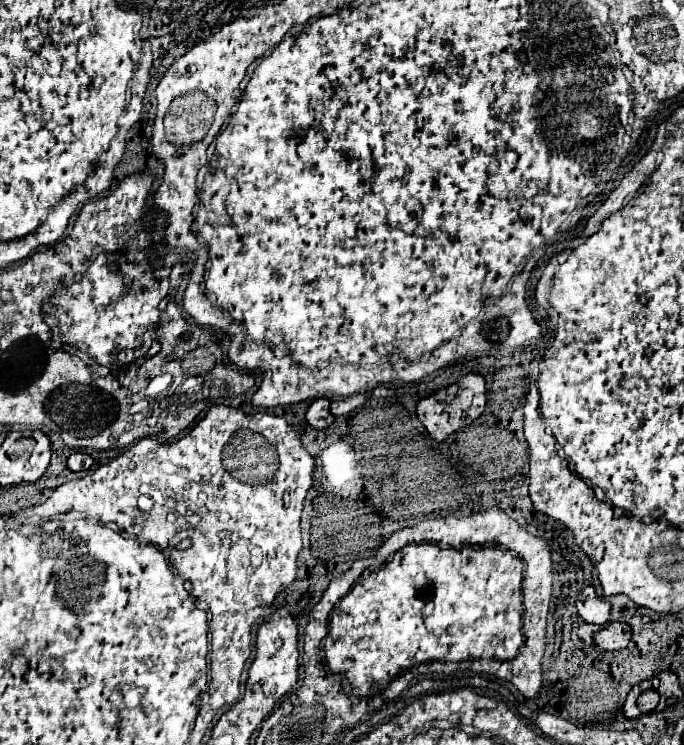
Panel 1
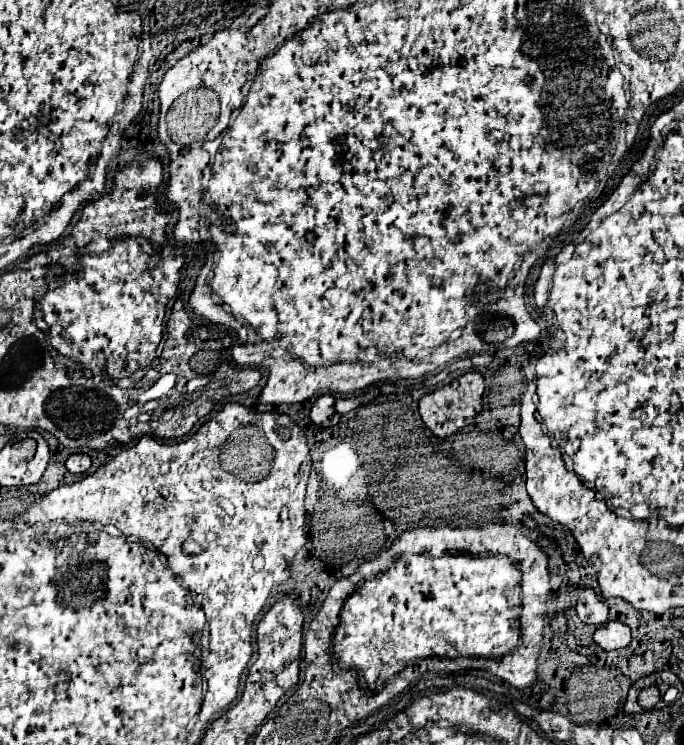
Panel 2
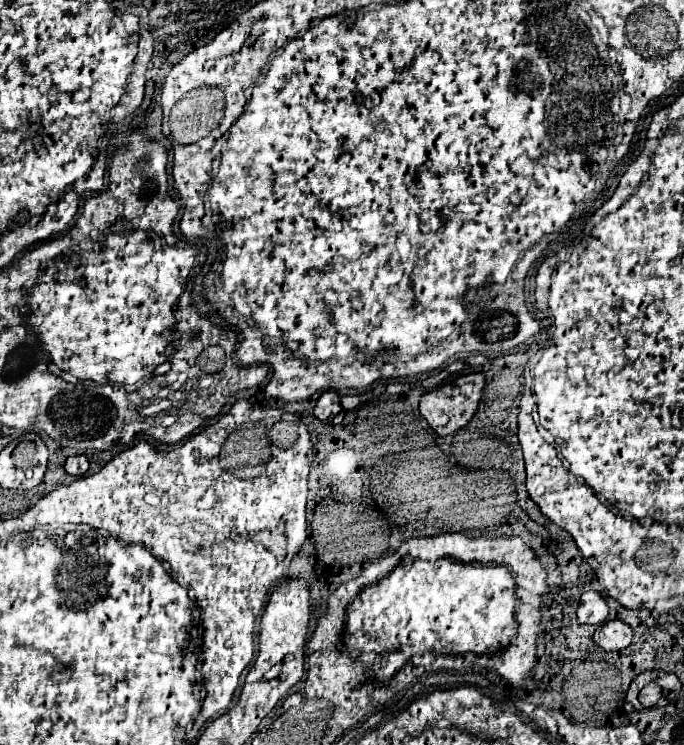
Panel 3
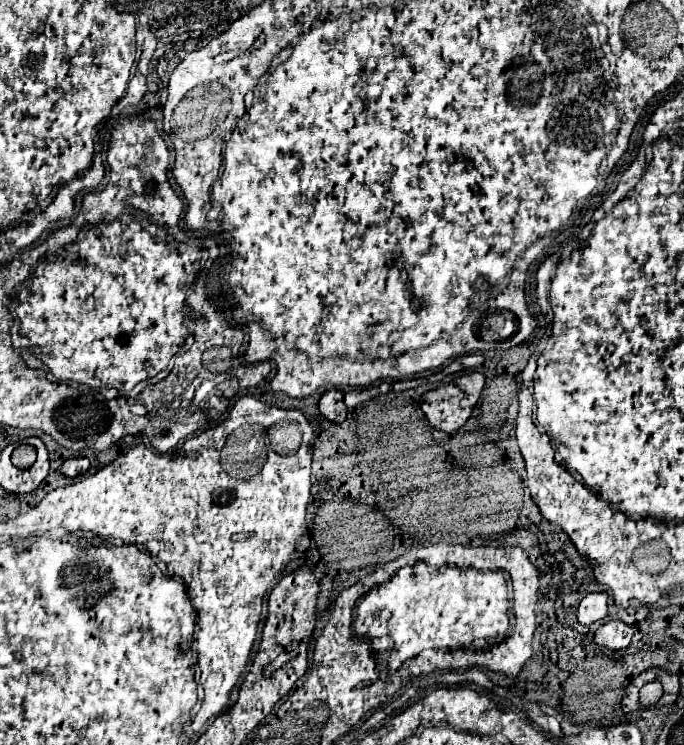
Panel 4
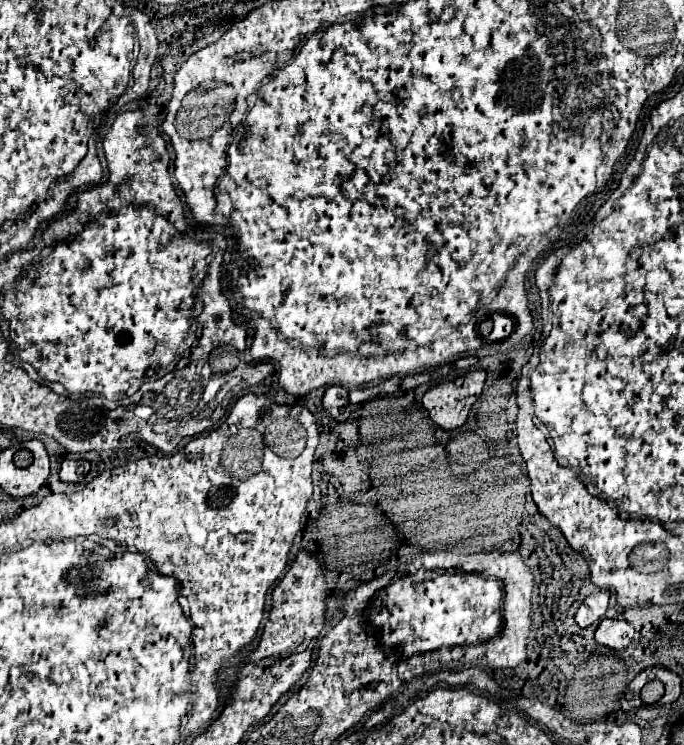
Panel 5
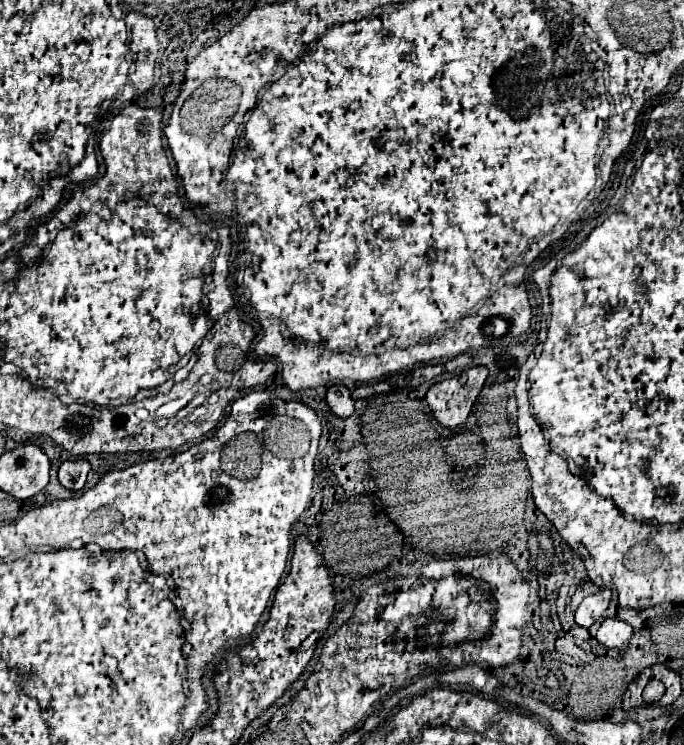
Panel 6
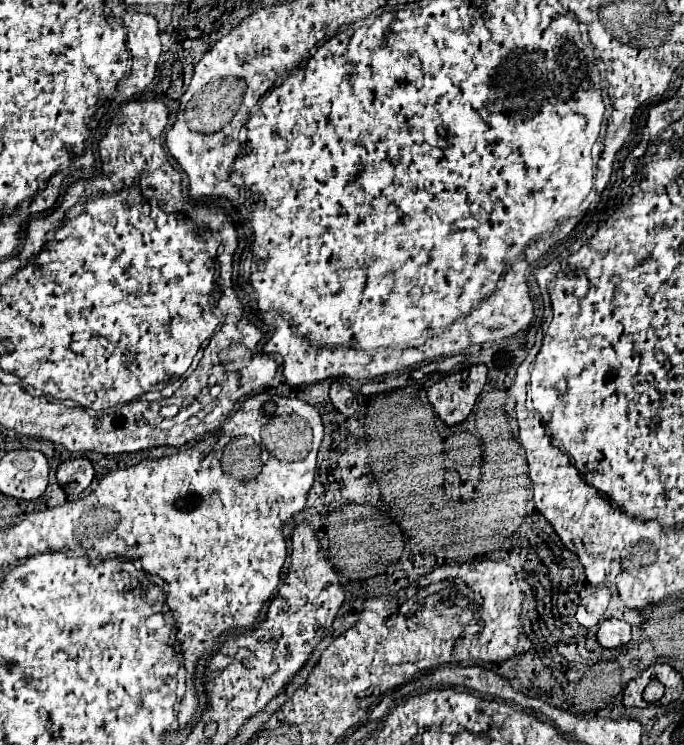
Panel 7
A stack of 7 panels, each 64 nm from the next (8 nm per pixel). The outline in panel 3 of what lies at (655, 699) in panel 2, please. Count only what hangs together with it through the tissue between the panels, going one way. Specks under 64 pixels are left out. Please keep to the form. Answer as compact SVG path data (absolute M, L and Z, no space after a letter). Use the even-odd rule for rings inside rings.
M648 684L648 686L644 686L644 688L640 690L640 696L638 696L638 700L640 700L640 704L642 704L644 708L652 708L660 698L662 698L662 688L660 688L658 684Z

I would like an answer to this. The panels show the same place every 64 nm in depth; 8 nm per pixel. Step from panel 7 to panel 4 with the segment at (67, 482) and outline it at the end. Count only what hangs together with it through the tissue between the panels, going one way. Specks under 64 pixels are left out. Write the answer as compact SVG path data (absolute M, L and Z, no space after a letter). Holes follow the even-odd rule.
M68 458L68 460L62 464L62 474L74 478L74 476L84 474L84 472L88 470L88 466L90 466L88 458Z

